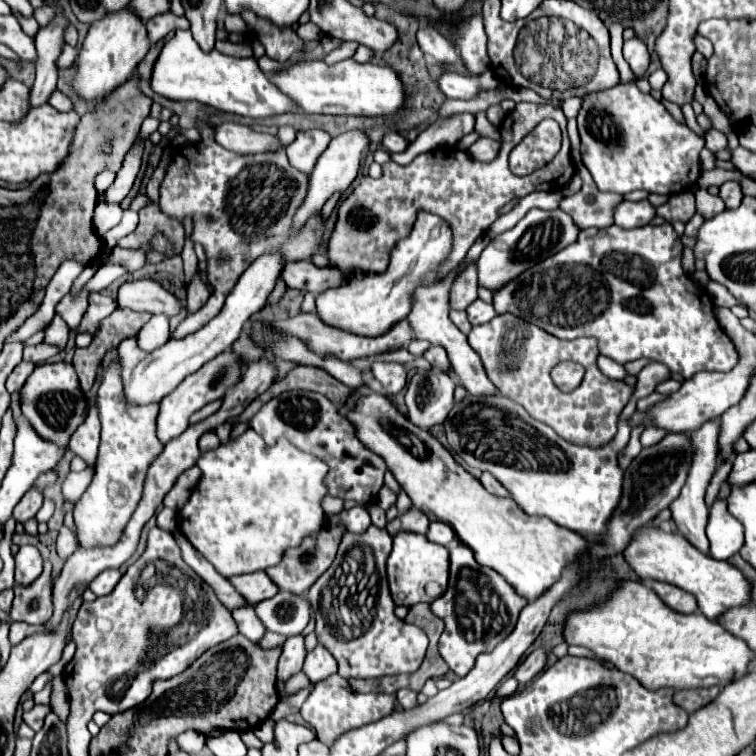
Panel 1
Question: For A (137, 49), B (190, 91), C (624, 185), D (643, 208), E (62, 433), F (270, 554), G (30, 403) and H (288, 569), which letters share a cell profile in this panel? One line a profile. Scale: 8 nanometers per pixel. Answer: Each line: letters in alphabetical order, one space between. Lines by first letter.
A
B
C
D
E G
F
H

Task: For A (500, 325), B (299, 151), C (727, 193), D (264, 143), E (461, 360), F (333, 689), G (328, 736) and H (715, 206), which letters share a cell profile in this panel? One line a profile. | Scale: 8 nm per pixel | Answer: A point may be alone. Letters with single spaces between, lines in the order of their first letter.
A
B
C
D
E
F G
H

